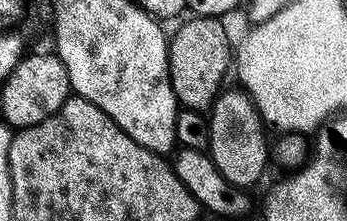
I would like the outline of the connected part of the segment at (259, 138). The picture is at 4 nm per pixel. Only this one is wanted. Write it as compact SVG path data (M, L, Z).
M244 90L237 92L222 91L213 102L213 107L207 112L209 118L209 156L219 166L219 174L227 178L235 186L249 190L252 184L257 184L261 180L261 175L265 172L265 167L271 164L271 140L265 137L267 133L266 125L263 123L261 114L256 108L255 102Z

